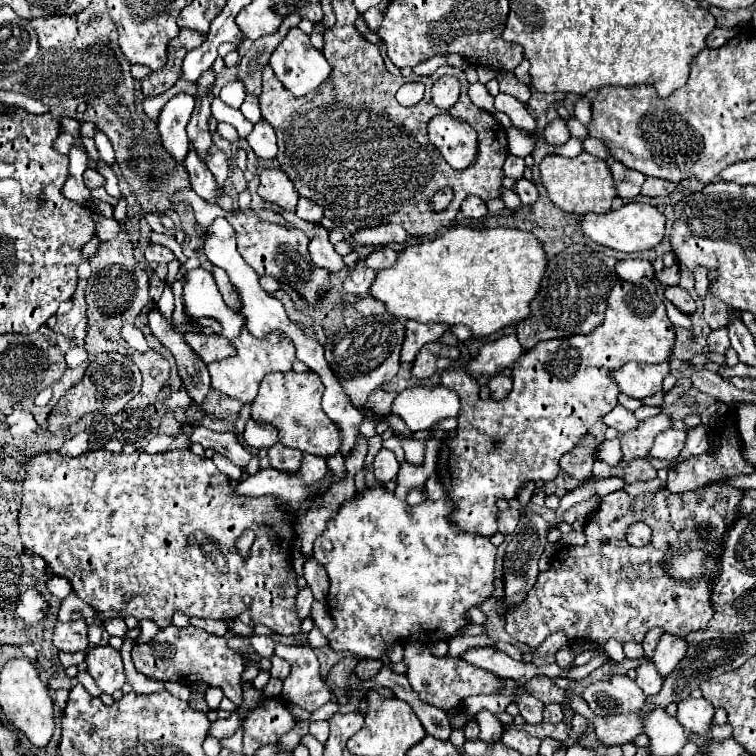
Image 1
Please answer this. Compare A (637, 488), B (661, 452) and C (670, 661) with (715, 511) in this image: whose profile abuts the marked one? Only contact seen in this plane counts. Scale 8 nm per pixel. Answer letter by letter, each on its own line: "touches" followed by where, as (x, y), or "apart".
A: touches (642, 493)
B: apart
C: touches (674, 634)

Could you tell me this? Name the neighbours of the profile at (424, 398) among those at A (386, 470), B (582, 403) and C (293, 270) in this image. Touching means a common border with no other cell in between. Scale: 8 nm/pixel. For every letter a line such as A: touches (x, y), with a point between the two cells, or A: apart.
A: apart
B: touches (456, 392)
C: apart

